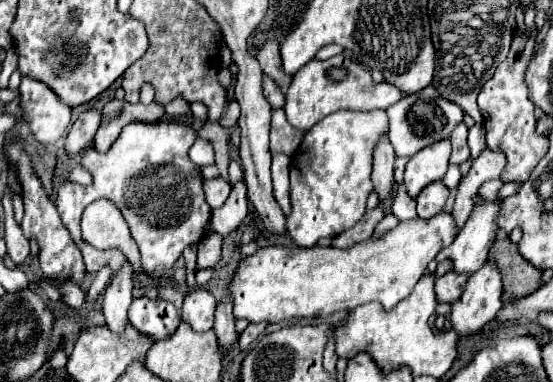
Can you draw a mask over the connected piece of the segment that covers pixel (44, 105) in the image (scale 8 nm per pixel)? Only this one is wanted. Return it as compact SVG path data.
M22 79L20 107L24 121L44 145L56 143L70 125L70 109L64 107L64 103L60 103L56 95L52 95L52 91L36 79Z

